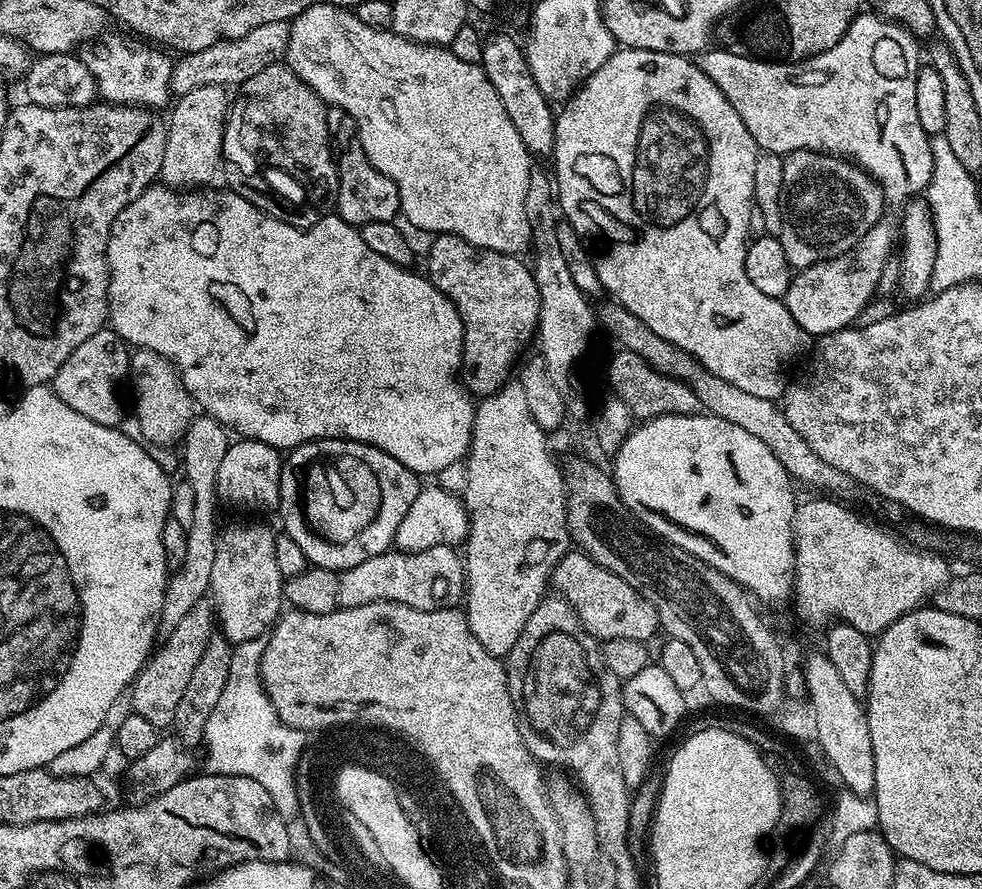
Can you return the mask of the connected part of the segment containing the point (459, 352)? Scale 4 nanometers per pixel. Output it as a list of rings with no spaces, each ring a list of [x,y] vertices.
[[[153,186],[147,188],[141,196],[135,197],[134,202],[125,205],[122,214],[118,214],[108,239],[108,318],[112,331],[117,332],[124,339],[125,344],[133,349],[156,352],[158,355],[166,357],[180,372],[182,382],[186,386],[186,390],[191,394],[193,401],[199,407],[201,404],[204,407],[201,409],[207,415],[215,418],[233,433],[240,432],[236,434],[250,440],[261,440],[264,444],[270,445],[271,448],[291,450],[298,447],[299,444],[310,444],[317,440],[358,440],[362,444],[374,445],[378,450],[390,454],[390,458],[398,458],[398,462],[402,462],[402,466],[406,466],[420,478],[425,478],[424,476],[431,477],[438,470],[442,470],[443,467],[450,466],[453,462],[464,460],[468,455],[468,446],[472,442],[474,400],[462,383],[462,365],[464,363],[464,327],[462,326],[462,318],[455,306],[448,301],[447,296],[444,296],[436,289],[427,275],[420,273],[419,276],[416,272],[408,272],[412,270],[394,262],[386,262],[386,258],[382,258],[382,254],[374,254],[374,250],[370,250],[370,246],[366,246],[366,242],[362,242],[359,231],[353,225],[345,222],[341,216],[329,214],[321,218],[313,228],[295,228],[286,222],[278,222],[278,218],[270,218],[270,214],[266,214],[262,210],[255,208],[250,202],[246,202],[246,198],[242,198],[239,192],[235,190],[223,192],[222,189],[216,187],[204,186],[199,190],[173,190],[167,186]]]

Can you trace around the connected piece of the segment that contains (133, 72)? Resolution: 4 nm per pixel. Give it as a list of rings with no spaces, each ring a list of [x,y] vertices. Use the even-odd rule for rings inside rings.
[[[112,40],[97,52],[83,53],[82,59],[84,65],[92,71],[92,77],[96,79],[99,95],[107,103],[130,104],[137,108],[157,110],[156,108],[162,107],[167,100],[170,100],[173,61],[167,60],[163,56],[165,53],[157,47],[140,44]]]

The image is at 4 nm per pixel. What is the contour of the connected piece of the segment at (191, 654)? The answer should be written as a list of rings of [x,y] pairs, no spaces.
[[[207,599],[200,600],[183,616],[182,622],[178,622],[178,626],[174,626],[174,630],[163,637],[164,645],[161,648],[159,645],[153,651],[136,679],[132,681],[130,685],[131,711],[146,718],[146,722],[150,722],[156,729],[164,730],[164,727],[167,729],[174,718],[177,703],[181,701],[182,694],[189,685],[194,666],[202,657],[202,652],[213,633],[213,605]]]

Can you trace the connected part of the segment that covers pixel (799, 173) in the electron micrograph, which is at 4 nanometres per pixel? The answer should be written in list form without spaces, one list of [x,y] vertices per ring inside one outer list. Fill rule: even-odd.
[[[808,148],[794,150],[784,156],[782,170],[782,230],[779,234],[782,250],[786,250],[786,262],[794,270],[808,270],[811,264],[823,265],[825,262],[848,254],[859,245],[860,239],[874,225],[881,223],[885,198],[883,192],[870,179],[867,172],[847,159],[830,156],[827,152],[811,152]]]

